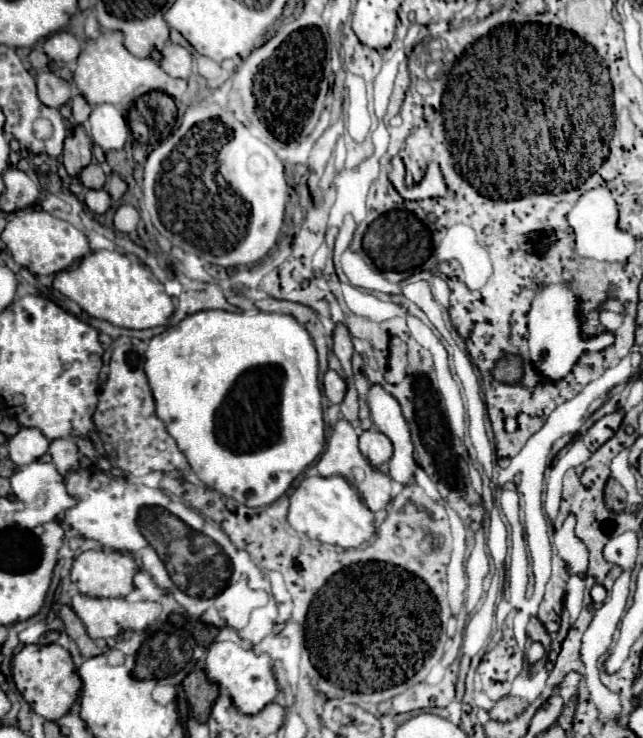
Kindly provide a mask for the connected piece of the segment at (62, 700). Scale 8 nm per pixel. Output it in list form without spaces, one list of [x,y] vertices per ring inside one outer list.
[[[24,644],[22,650],[12,656],[12,680],[30,708],[46,720],[62,718],[82,688],[82,682],[74,670],[72,656],[58,644]]]

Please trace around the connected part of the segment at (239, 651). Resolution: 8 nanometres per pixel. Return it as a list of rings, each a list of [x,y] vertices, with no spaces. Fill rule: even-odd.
[[[214,642],[206,654],[206,676],[218,684],[222,692],[228,692],[234,706],[242,714],[258,714],[266,704],[274,702],[278,688],[274,682],[270,658],[266,654],[256,656],[252,650],[244,650],[234,642]]]

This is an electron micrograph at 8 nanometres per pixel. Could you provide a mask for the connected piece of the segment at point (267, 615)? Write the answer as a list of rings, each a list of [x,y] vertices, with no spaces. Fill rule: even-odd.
[[[270,600],[266,610],[254,612],[254,620],[250,620],[250,628],[246,628],[246,632],[242,632],[242,636],[250,636],[250,642],[258,644],[264,636],[268,636],[272,632],[274,620],[276,620],[276,604],[274,604],[274,600]]]

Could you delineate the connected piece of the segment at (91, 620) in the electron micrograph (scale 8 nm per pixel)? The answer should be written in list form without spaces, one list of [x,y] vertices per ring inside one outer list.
[[[76,594],[72,598],[70,608],[84,622],[86,632],[92,640],[116,638],[116,636],[124,634],[124,630],[144,630],[160,616],[160,610],[162,610],[162,606],[156,602],[146,602],[146,600],[126,602],[124,598],[88,598],[82,594]]]

